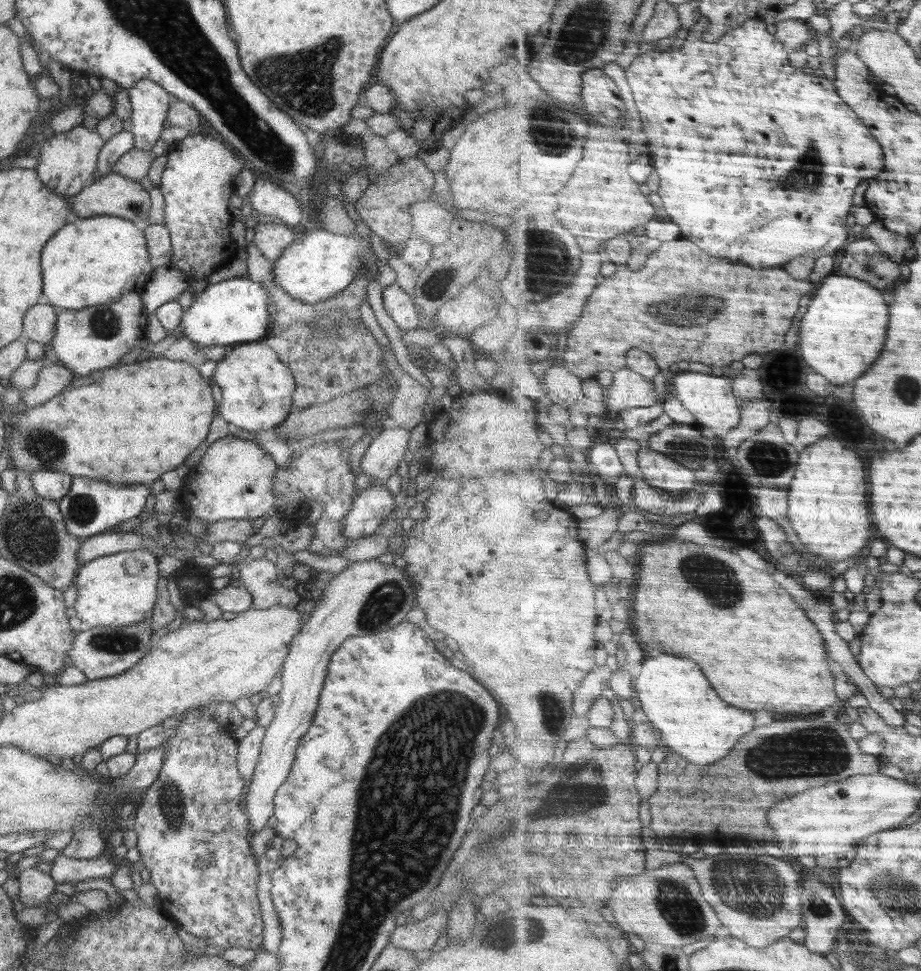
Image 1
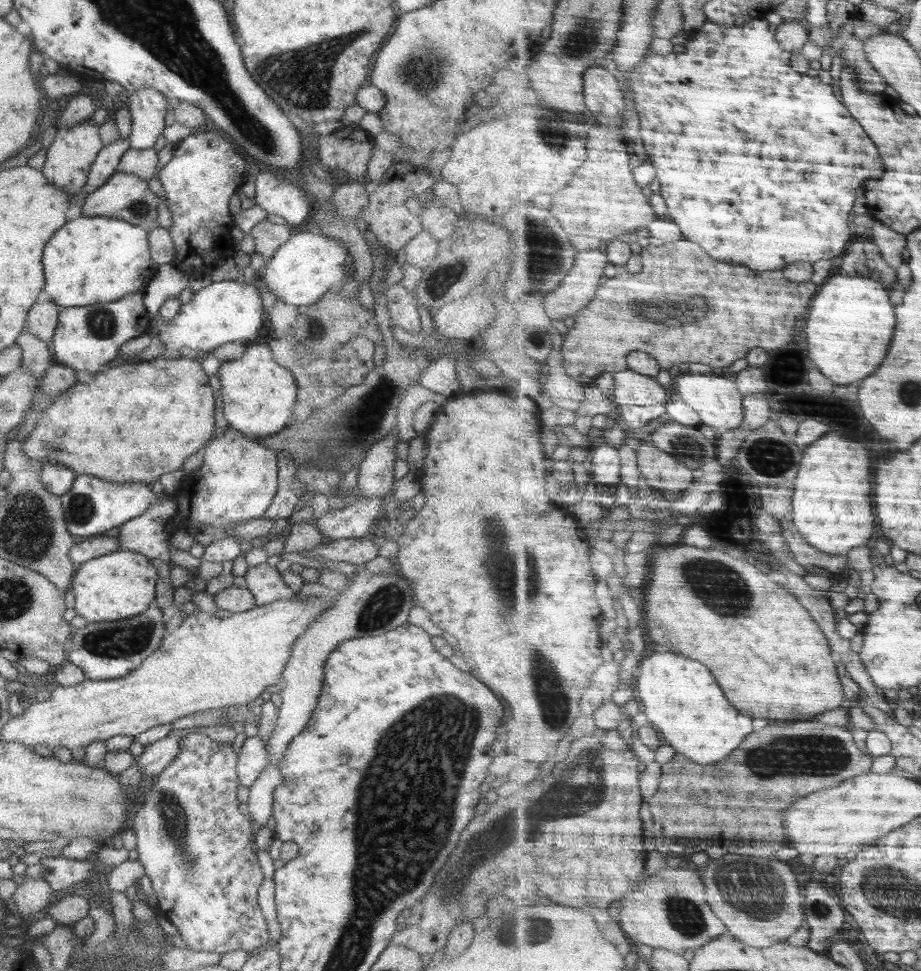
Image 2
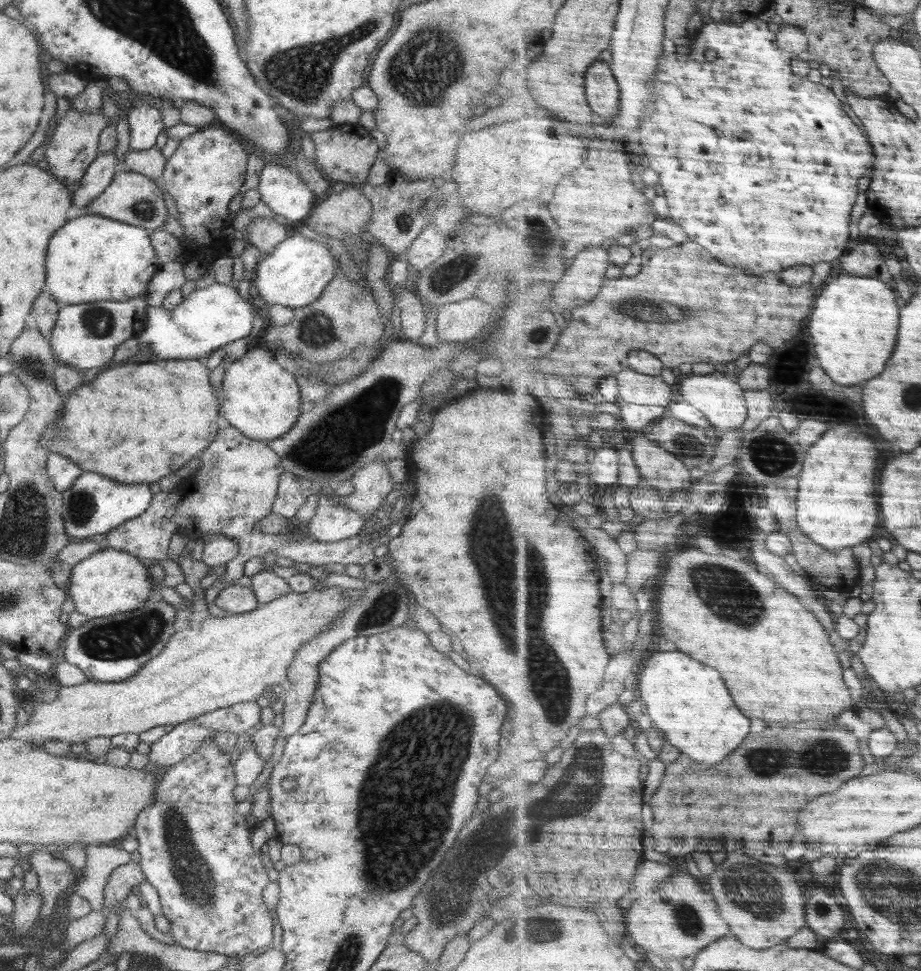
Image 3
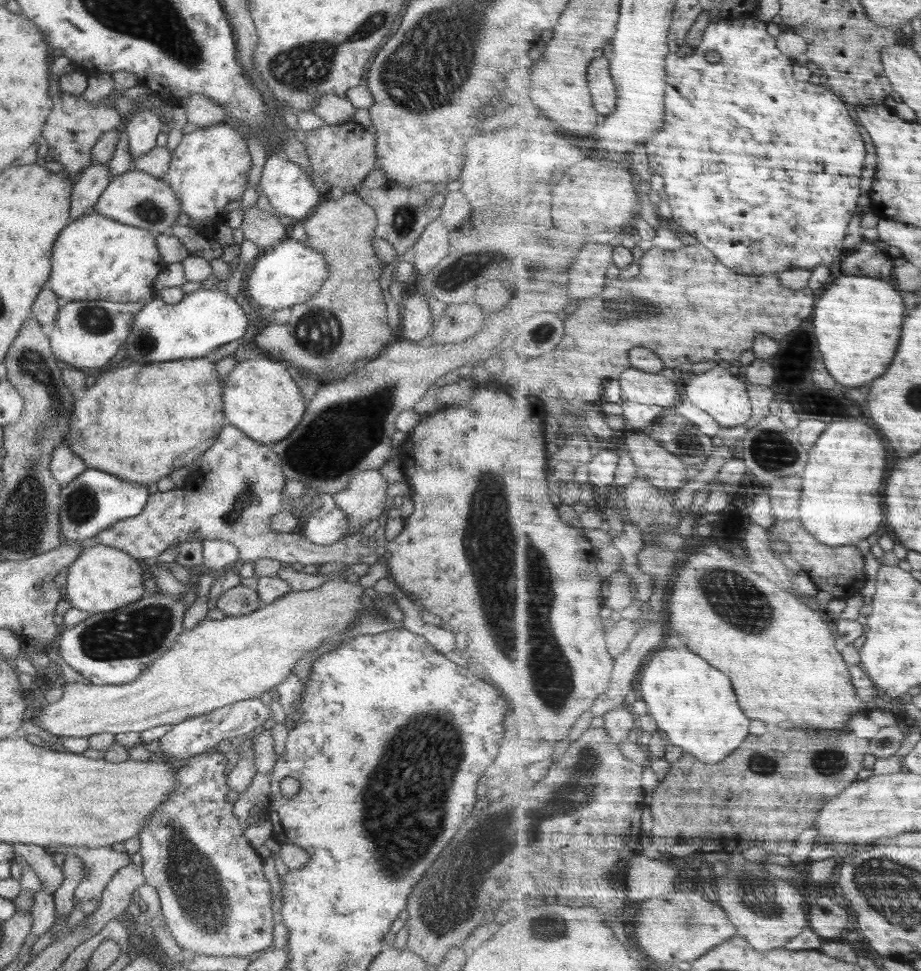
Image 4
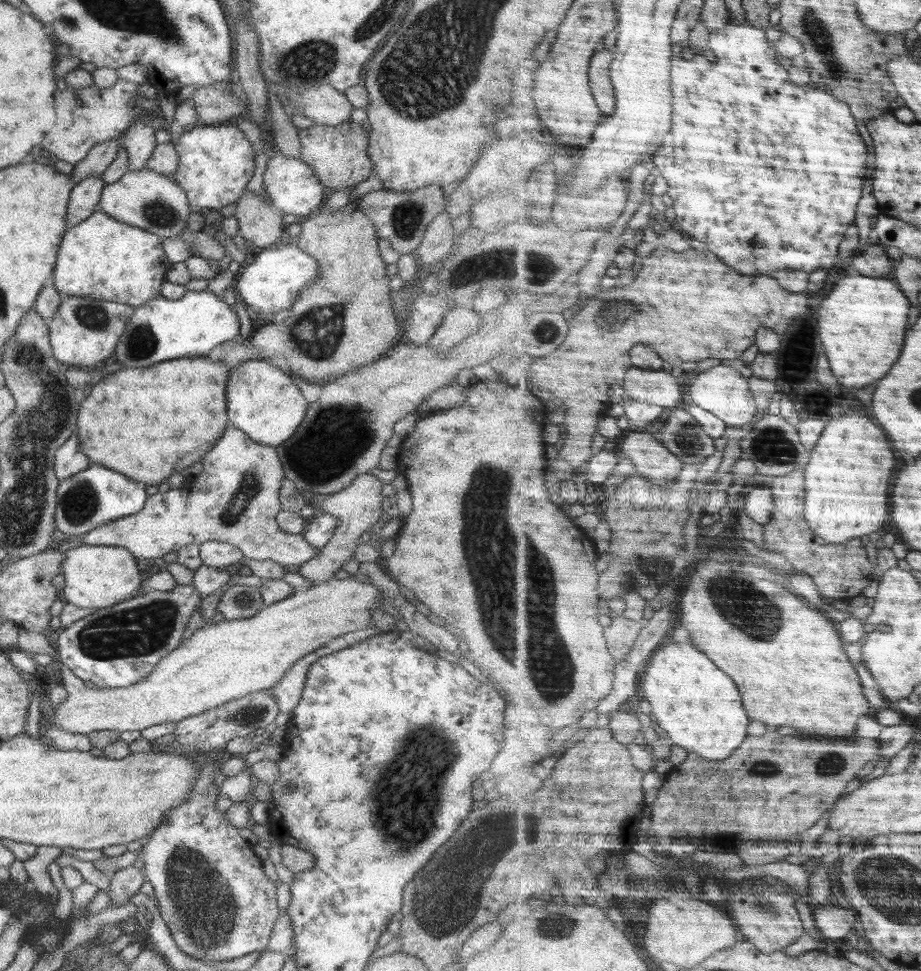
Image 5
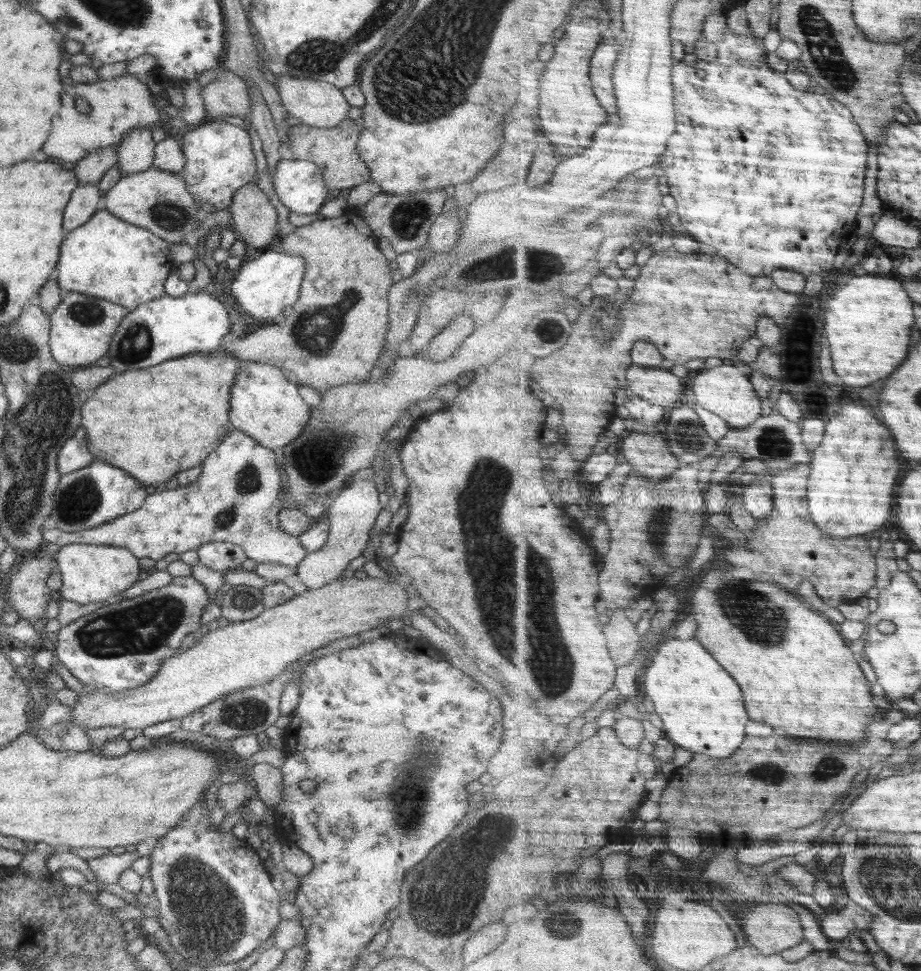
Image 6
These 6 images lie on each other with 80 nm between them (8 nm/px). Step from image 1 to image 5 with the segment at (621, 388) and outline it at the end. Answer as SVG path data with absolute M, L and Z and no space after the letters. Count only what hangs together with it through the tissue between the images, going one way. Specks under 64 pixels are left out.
M632 367L627 372L625 384L628 399L649 402L653 405L660 405L666 408L678 408L687 399L682 394L682 386L673 373L664 369L648 370L642 367Z

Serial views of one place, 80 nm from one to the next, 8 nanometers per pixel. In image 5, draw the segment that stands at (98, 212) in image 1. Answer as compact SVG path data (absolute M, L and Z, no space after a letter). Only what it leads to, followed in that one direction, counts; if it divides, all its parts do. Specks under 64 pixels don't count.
M148 169L129 170L116 182L104 185L98 210L114 220L142 228L162 239L179 237L181 233L186 232L188 216L191 213L182 187L169 175L158 174Z

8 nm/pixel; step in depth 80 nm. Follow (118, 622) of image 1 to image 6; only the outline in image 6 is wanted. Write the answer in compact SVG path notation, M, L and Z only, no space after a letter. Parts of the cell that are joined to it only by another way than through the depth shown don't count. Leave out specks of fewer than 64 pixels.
M74 543L61 546L53 560L63 578L57 597L78 604L109 601L113 596L128 590L140 574L139 558L126 547Z

